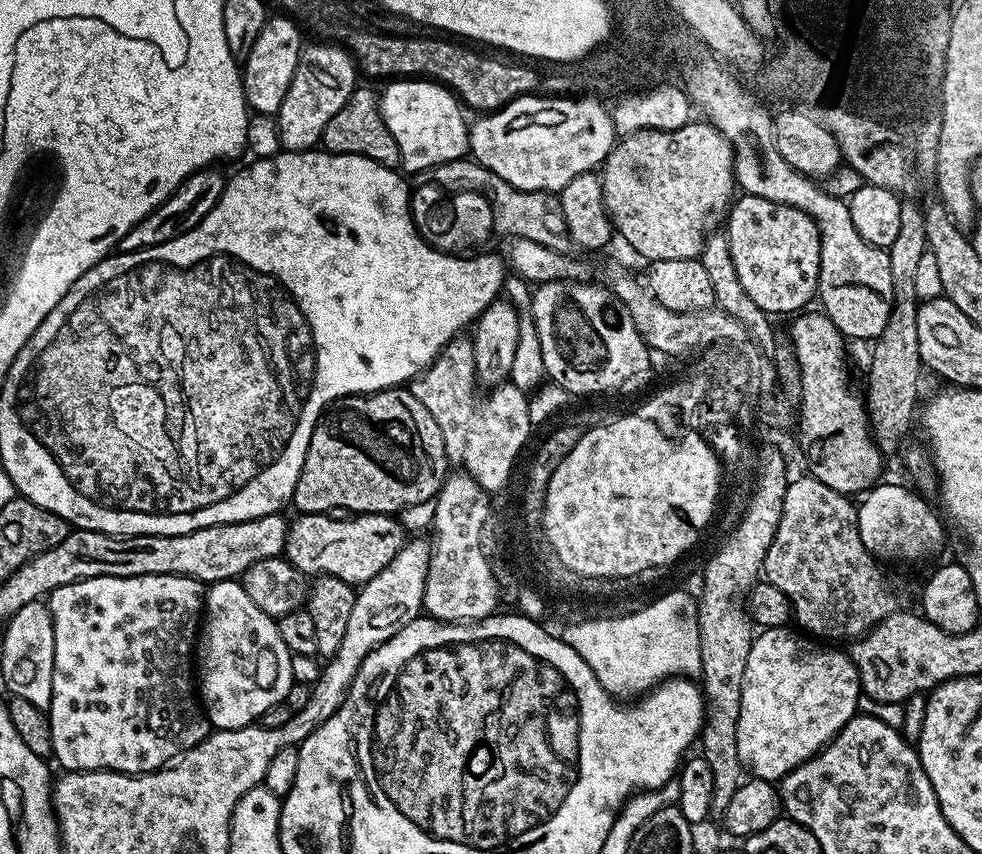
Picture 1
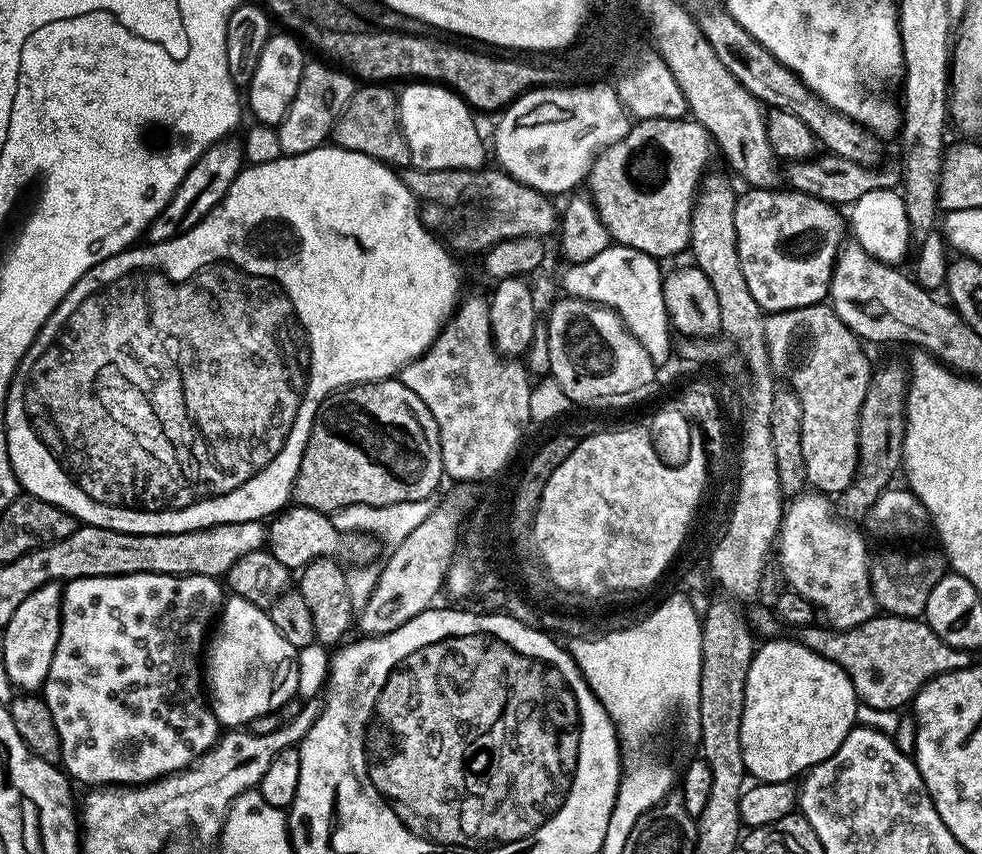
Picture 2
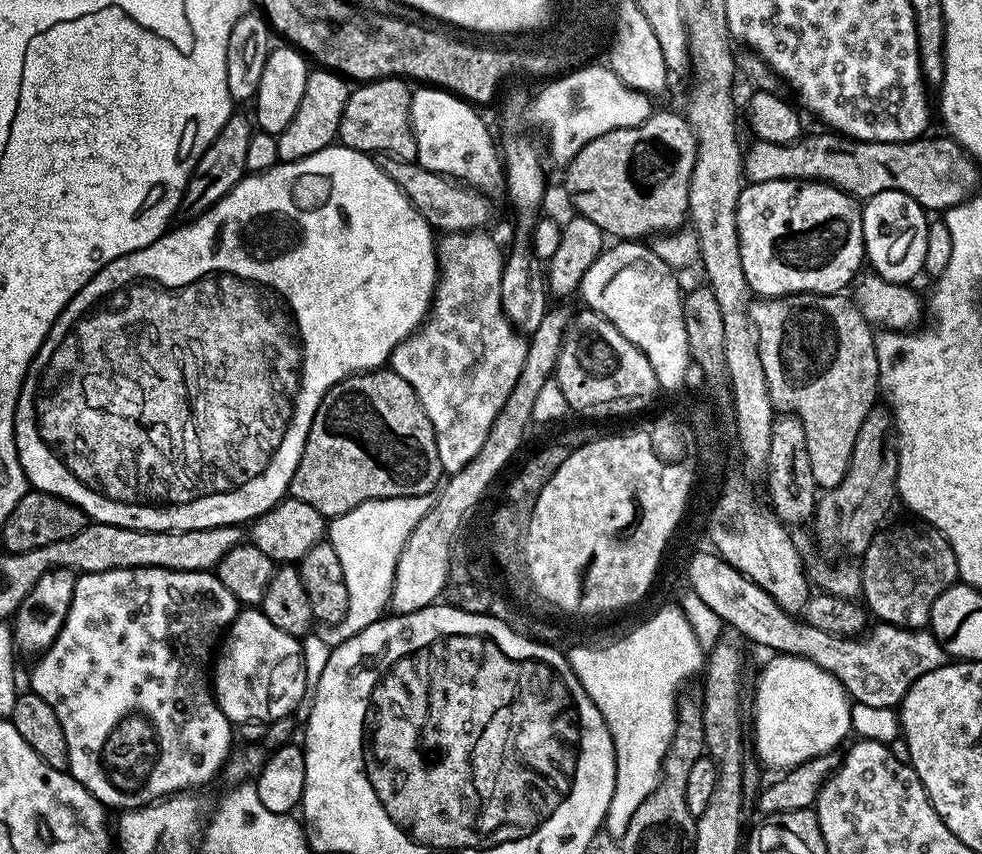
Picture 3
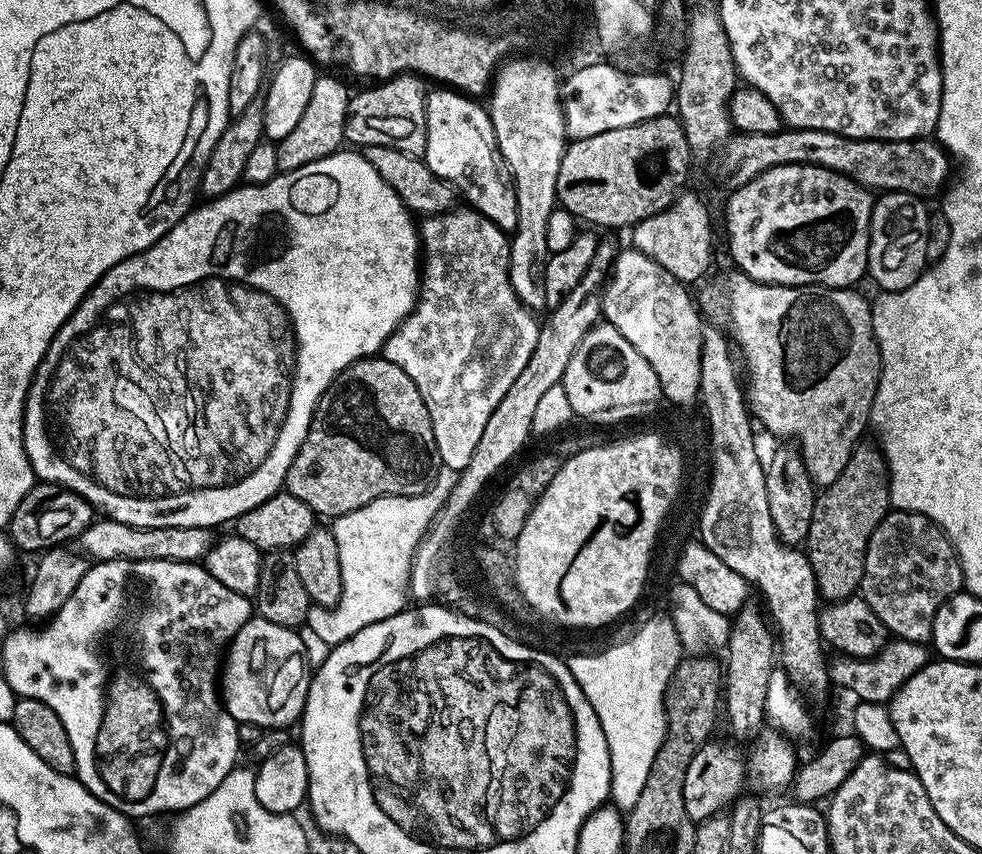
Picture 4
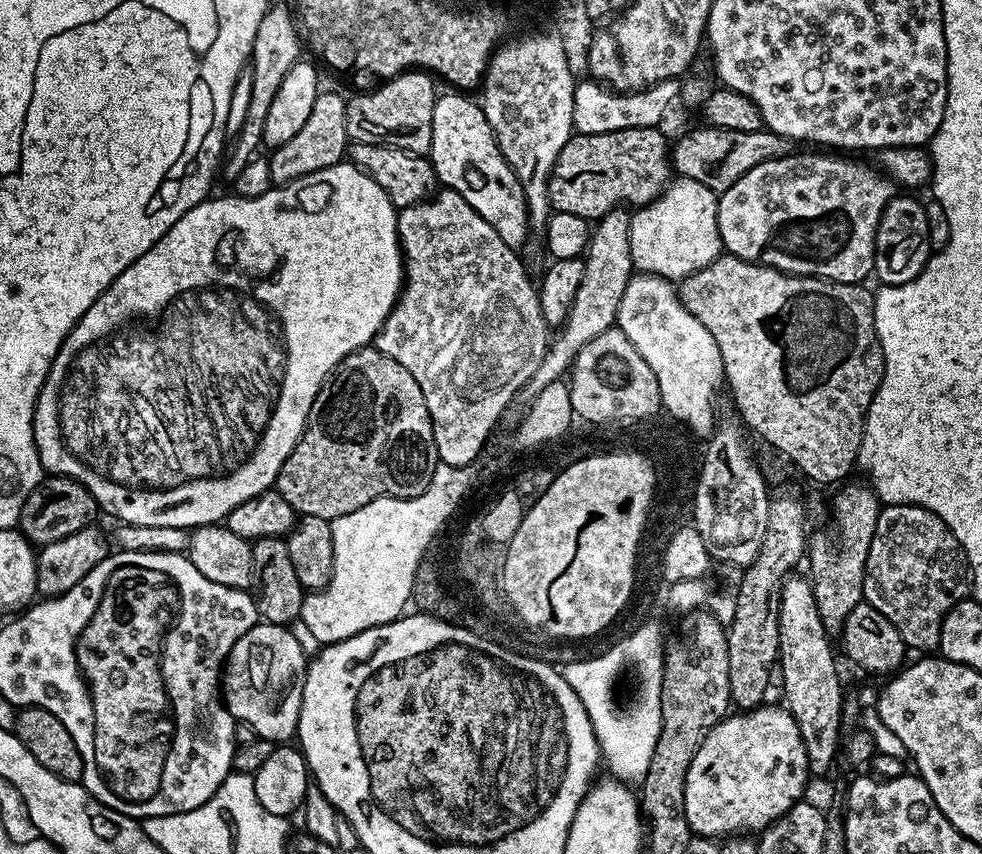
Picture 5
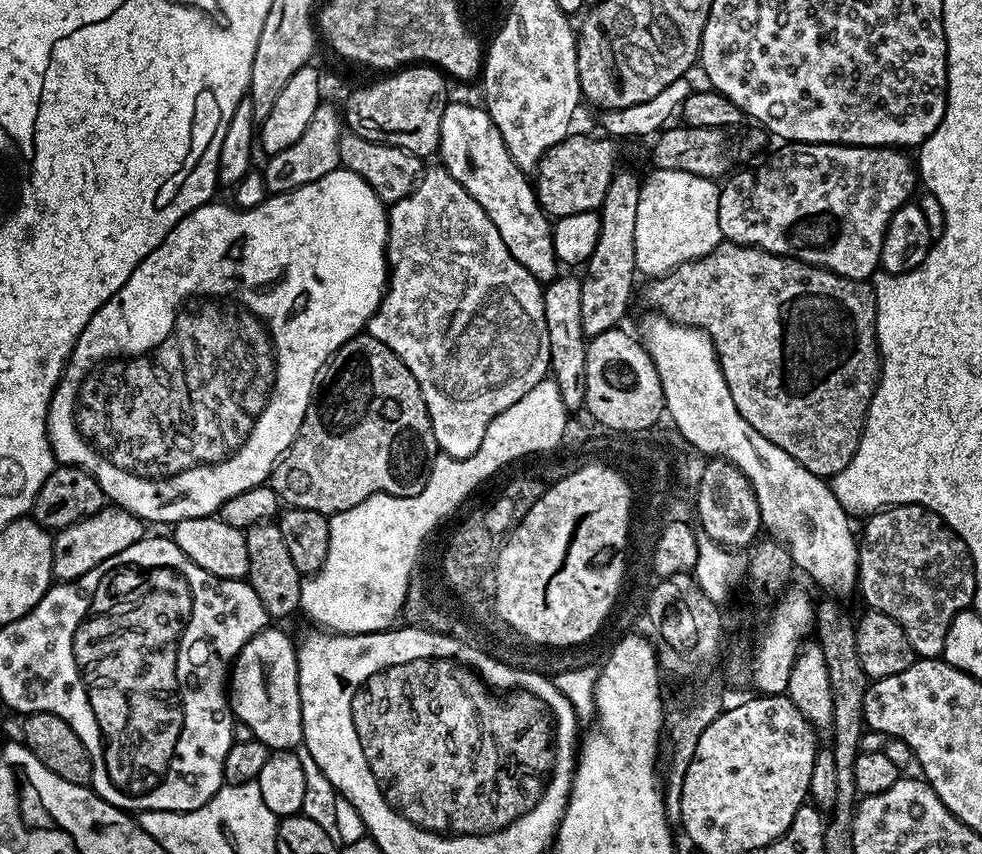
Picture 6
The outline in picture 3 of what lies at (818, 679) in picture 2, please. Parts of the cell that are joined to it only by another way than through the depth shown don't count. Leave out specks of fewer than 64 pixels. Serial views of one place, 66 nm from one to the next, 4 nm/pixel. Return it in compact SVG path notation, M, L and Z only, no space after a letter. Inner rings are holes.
M777 653L770 659L761 670L758 680L756 682L756 690L754 692L754 744L752 744L753 751L758 762L763 767L770 767L778 770L777 772L786 772L806 761L810 761L818 755L823 755L828 752L835 751L838 745L847 735L851 733L852 727L852 702L848 692L840 682L832 674L826 670L822 670L812 660L808 660L803 656L792 656L785 653Z

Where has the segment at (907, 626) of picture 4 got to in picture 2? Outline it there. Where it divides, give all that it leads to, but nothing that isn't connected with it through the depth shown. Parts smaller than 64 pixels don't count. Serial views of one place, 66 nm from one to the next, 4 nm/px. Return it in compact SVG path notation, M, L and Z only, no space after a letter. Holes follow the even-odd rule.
M892 546L889 552L880 552L871 557L868 565L872 593L877 605L889 616L923 617L930 590L946 574L946 557L943 551L936 552L899 552Z

